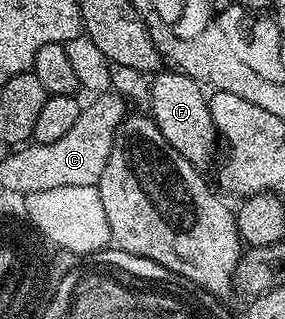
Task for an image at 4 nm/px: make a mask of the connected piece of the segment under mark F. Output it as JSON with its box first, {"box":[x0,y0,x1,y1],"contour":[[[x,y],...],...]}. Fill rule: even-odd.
{"box":[150,71,218,167],"contour":[[[160,71],[151,78],[152,102],[150,116],[162,131],[166,143],[178,151],[191,165],[204,167],[204,164],[218,153],[218,138],[212,116],[208,110],[208,97],[199,81],[189,77],[187,73]]]}

